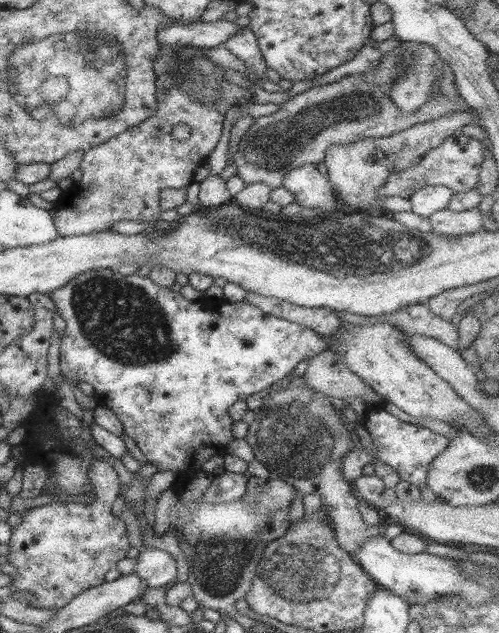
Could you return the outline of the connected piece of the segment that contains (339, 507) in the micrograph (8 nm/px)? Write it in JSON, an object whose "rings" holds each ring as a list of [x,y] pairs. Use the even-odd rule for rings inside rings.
{"rings":[[[291,374],[291,383],[280,391],[271,393],[259,409],[257,419],[245,436],[254,451],[254,459],[267,467],[269,478],[289,483],[305,493],[319,493],[322,509],[335,530],[335,539],[343,551],[354,555],[355,551],[371,537],[383,534],[381,525],[367,526],[359,513],[360,501],[355,498],[351,482],[343,477],[343,456],[349,452],[351,442],[356,440],[341,423],[340,411],[331,405],[329,397],[313,392],[306,387],[305,377]]]}

